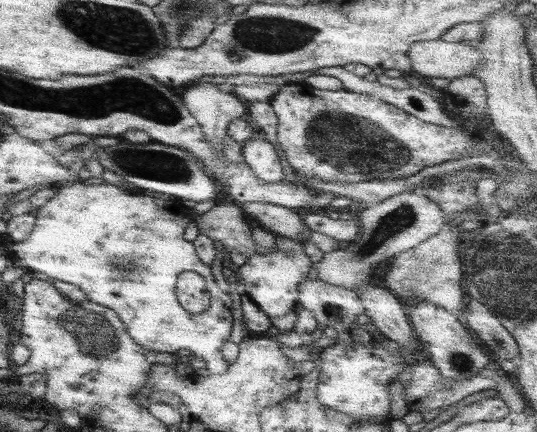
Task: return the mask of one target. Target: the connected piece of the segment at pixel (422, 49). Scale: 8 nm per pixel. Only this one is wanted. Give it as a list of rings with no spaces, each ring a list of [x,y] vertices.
[[[432,41],[413,43],[407,51],[410,69],[424,77],[454,79],[470,75],[483,61],[481,53],[473,44],[460,42]]]

